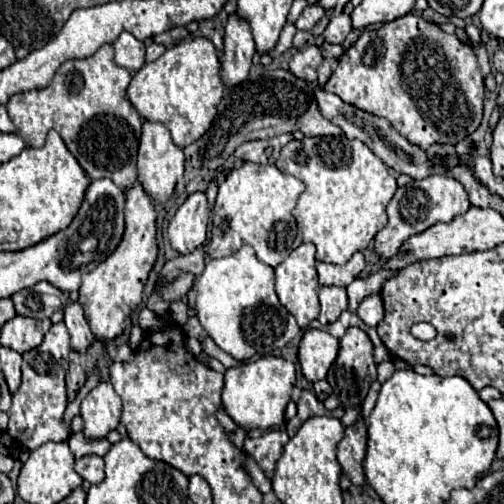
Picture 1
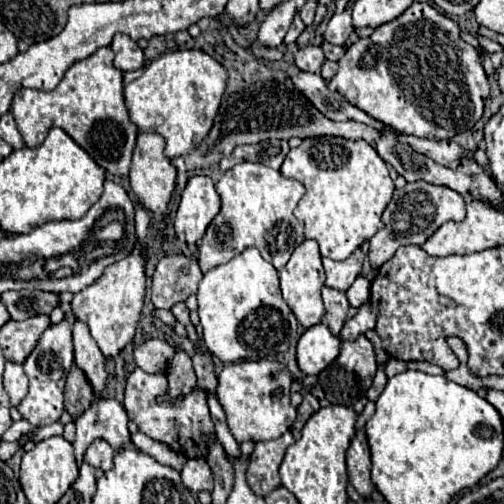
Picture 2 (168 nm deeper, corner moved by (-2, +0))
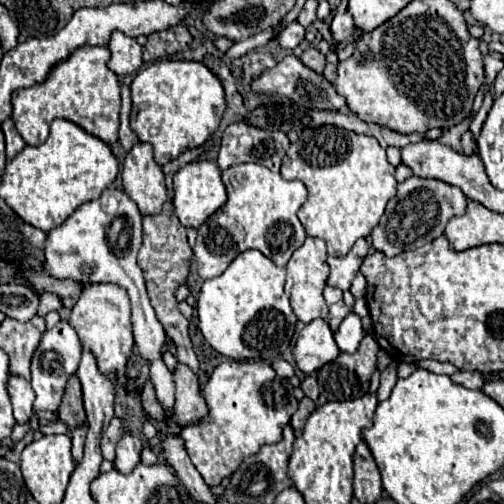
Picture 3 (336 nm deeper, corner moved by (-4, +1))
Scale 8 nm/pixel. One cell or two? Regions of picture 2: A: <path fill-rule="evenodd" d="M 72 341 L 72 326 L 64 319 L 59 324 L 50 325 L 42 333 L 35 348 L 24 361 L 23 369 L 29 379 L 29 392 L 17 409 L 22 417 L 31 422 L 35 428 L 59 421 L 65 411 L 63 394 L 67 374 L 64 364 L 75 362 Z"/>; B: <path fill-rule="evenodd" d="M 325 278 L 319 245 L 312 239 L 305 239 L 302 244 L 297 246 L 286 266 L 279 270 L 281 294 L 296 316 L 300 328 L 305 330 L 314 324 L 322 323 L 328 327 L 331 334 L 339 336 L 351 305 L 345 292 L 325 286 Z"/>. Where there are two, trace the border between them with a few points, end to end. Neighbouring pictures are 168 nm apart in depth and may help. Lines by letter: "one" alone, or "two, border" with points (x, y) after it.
A: one
B: two, border (324, 286), (320, 291), (324, 307), (321, 322)

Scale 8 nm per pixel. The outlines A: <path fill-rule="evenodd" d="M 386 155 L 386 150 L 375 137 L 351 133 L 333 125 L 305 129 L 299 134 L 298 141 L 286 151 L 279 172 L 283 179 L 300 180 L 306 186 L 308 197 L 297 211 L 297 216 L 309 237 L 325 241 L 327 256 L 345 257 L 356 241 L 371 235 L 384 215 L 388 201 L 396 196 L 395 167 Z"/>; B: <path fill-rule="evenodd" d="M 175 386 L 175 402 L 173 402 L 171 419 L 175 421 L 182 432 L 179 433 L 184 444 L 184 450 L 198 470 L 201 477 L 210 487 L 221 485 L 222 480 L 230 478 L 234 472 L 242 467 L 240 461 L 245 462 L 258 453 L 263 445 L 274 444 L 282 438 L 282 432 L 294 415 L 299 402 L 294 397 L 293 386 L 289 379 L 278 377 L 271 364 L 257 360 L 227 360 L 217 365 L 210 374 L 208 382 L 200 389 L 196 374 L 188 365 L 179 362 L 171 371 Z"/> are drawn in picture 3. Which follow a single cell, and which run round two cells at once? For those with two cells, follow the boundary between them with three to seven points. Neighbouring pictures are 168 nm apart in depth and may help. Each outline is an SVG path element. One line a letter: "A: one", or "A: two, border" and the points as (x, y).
A: one
B: two, border (201, 390), (207, 405), (207, 415), (197, 423), (188, 424), (182, 428)

